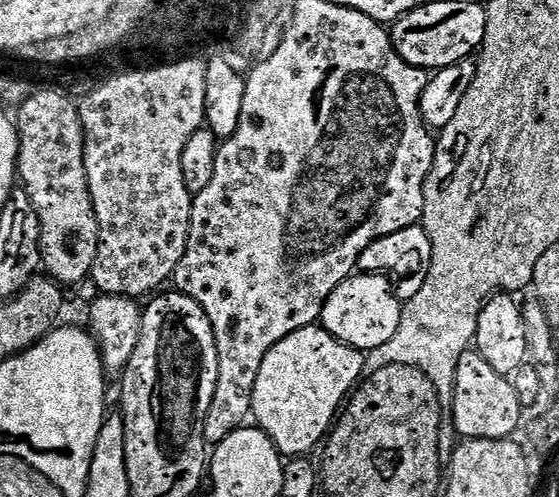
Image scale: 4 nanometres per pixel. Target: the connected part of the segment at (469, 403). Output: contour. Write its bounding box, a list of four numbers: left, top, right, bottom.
[452,350,523,440]

